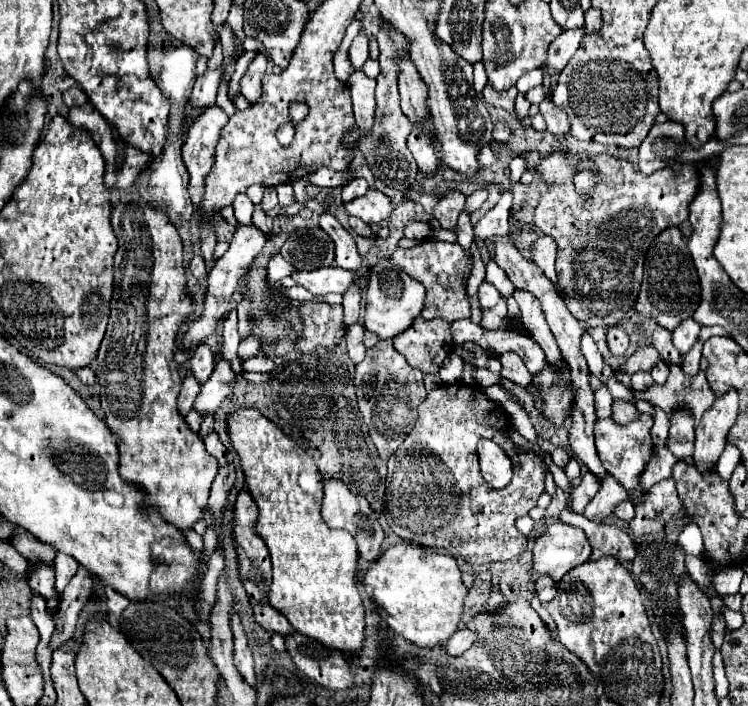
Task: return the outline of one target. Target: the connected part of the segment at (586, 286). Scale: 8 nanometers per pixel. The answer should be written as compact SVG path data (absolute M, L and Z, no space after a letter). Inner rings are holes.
M584 151L578 155L580 161L576 165L570 165L564 153L552 153L534 167L542 171L548 183L548 191L542 193L536 207L534 225L558 245L558 285L566 293L566 305L574 317L586 321L590 327L612 327L636 303L644 257L652 237L664 227L680 225L688 219L690 203L700 191L698 163L666 167L646 177L634 171L628 161L620 161L604 151ZM590 159L594 165L588 163ZM582 167L592 167L602 177L590 201L584 201L574 191L574 173Z

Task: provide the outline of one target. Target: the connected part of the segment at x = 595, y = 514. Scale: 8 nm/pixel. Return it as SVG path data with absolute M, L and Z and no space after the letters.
M606 473L604 477L606 481L602 481L602 489L596 493L596 497L586 505L584 515L592 521L602 521L608 515L612 515L614 507L622 501L626 501L626 489L614 481L614 477L610 477L610 473Z

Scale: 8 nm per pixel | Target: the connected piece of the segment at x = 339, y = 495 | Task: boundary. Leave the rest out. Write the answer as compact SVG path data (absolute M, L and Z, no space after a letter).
M326 479L324 481L324 503L322 503L322 517L328 527L346 529L358 543L358 553L362 561L374 561L380 555L380 547L384 541L384 531L378 521L378 513L372 509L370 501L364 495L354 495L348 485L340 479Z

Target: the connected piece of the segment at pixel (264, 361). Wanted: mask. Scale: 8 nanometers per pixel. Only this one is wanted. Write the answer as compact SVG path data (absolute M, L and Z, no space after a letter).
M260 357L260 359L248 359L244 365L244 371L258 371L258 373L272 373L276 369L276 363L268 357Z

